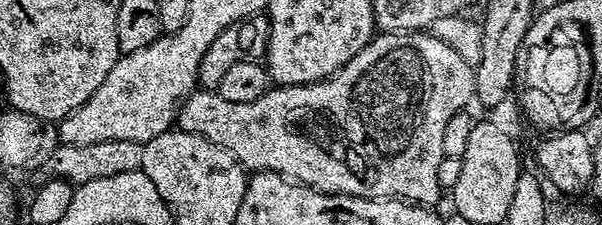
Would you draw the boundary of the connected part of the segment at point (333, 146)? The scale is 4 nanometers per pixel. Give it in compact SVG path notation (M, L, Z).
M427 30L405 31L403 33L380 33L359 51L344 67L326 79L317 83L303 83L293 87L273 86L258 101L249 103L228 103L226 97L217 95L212 89L197 89L187 95L180 104L175 117L179 130L196 132L204 135L212 143L224 148L244 169L255 173L258 171L275 171L303 186L325 193L335 193L337 196L355 195L357 199L402 199L421 205L436 205L442 194L438 181L438 167L444 160L446 148L444 138L448 135L448 122L469 102L473 102L476 94L476 72L473 67L462 59L446 41L434 37Z

